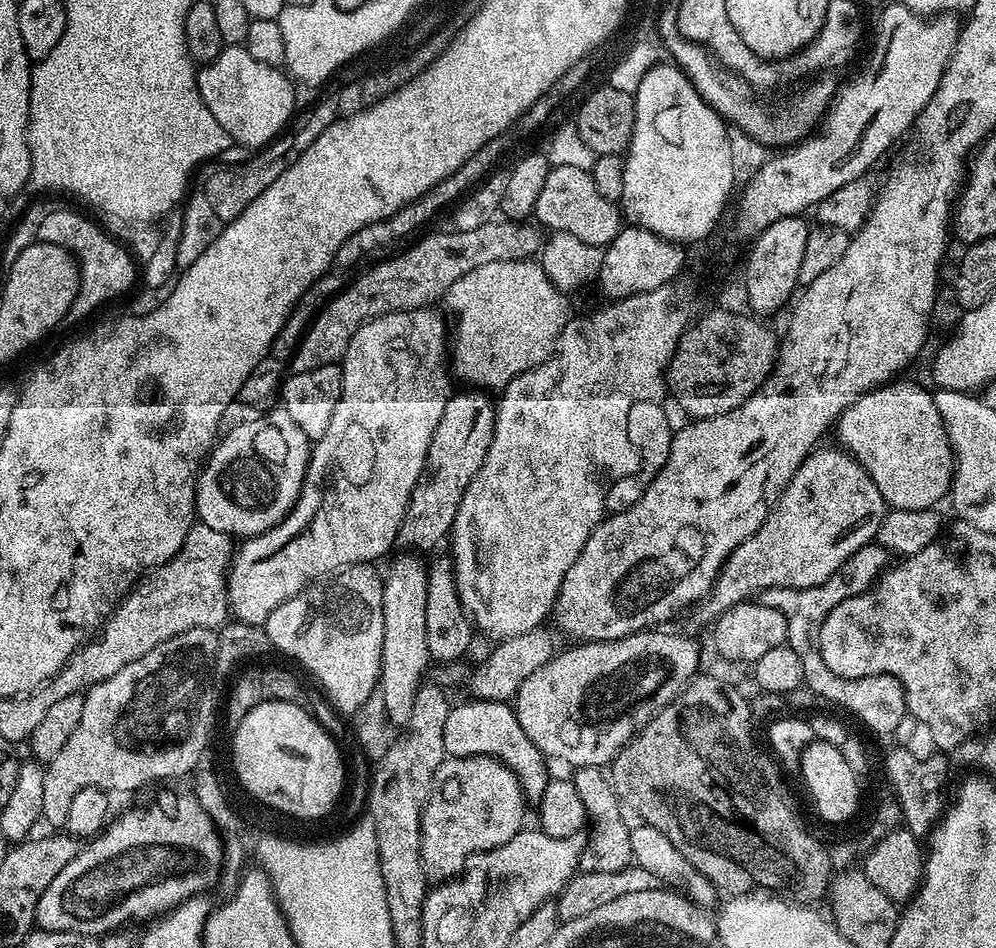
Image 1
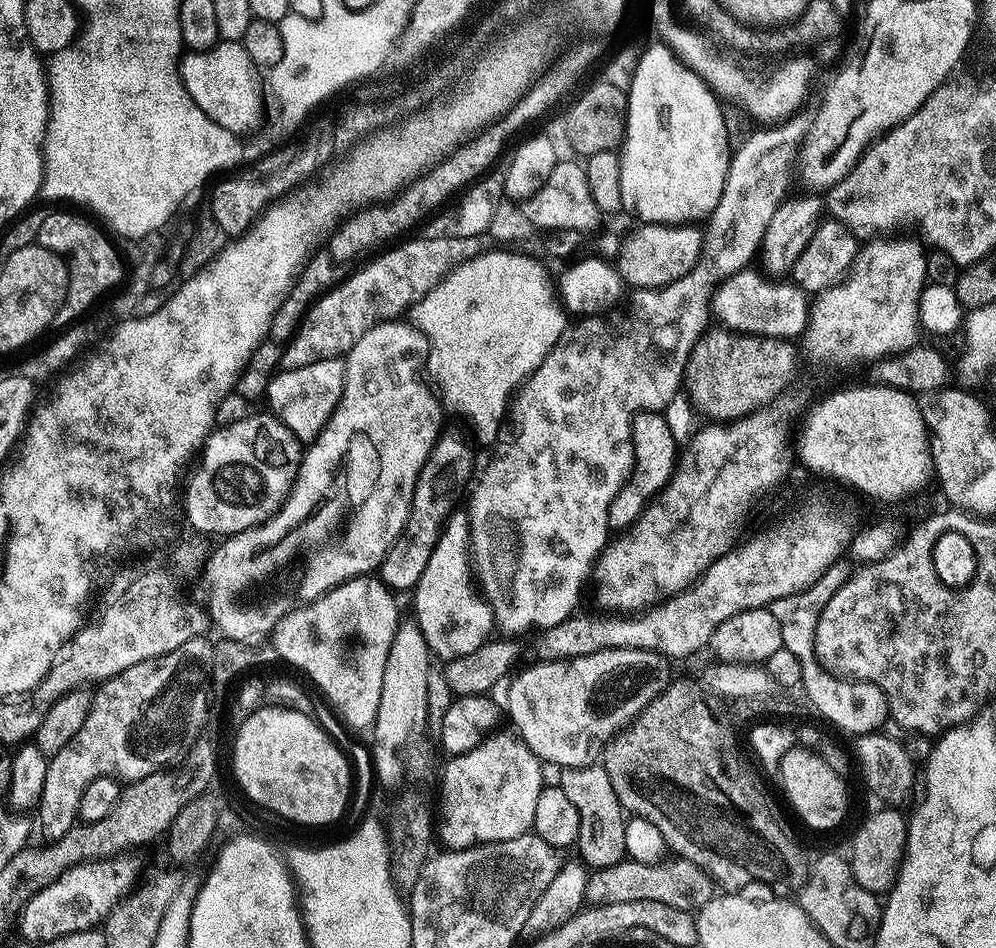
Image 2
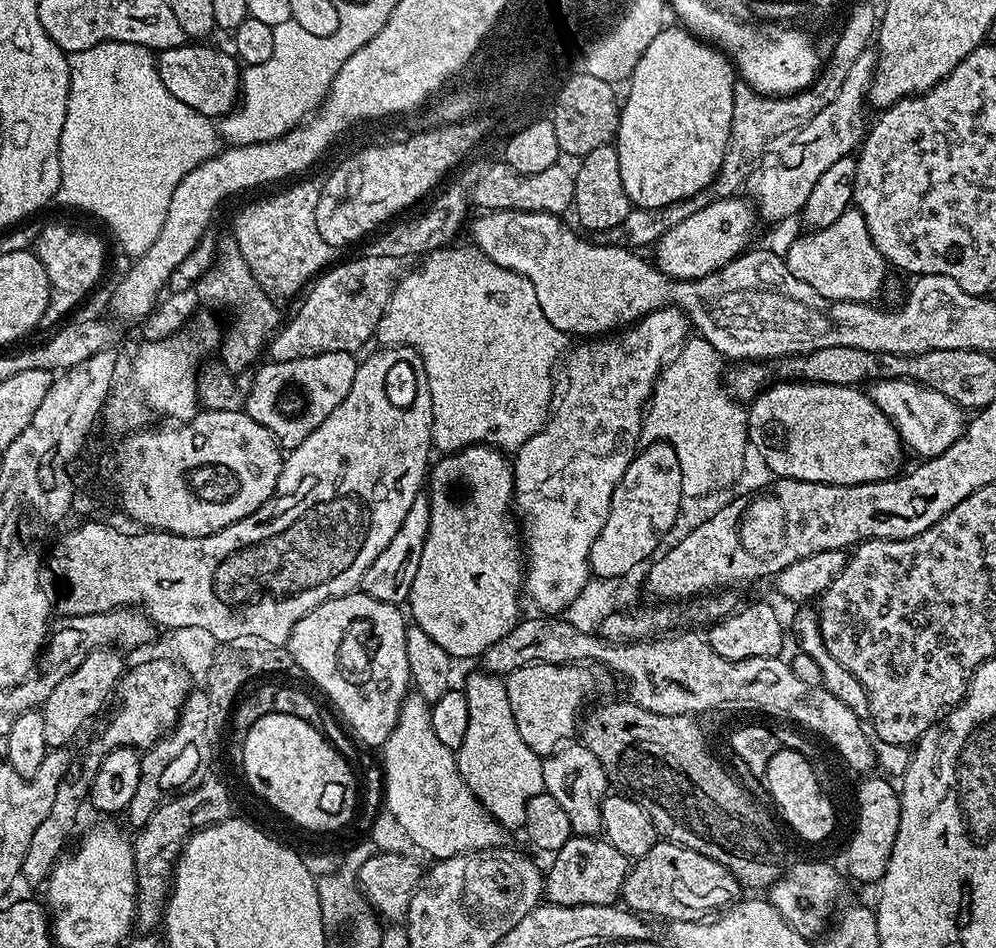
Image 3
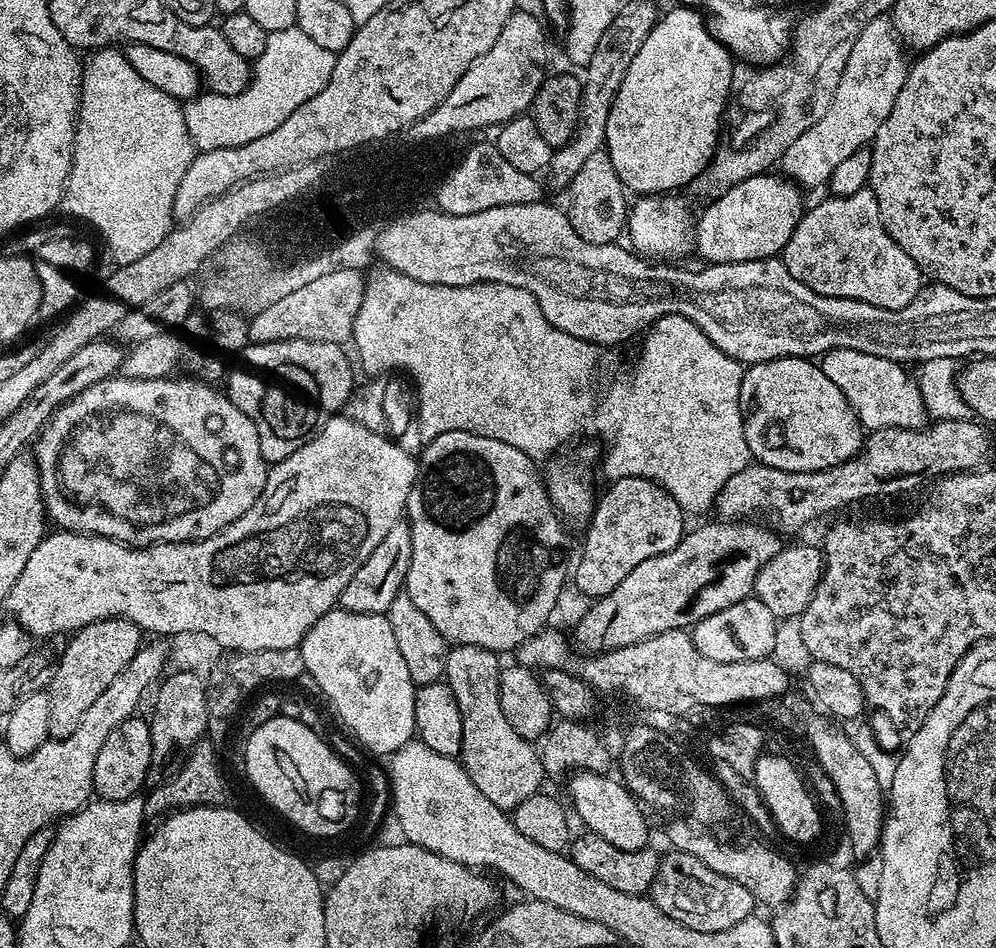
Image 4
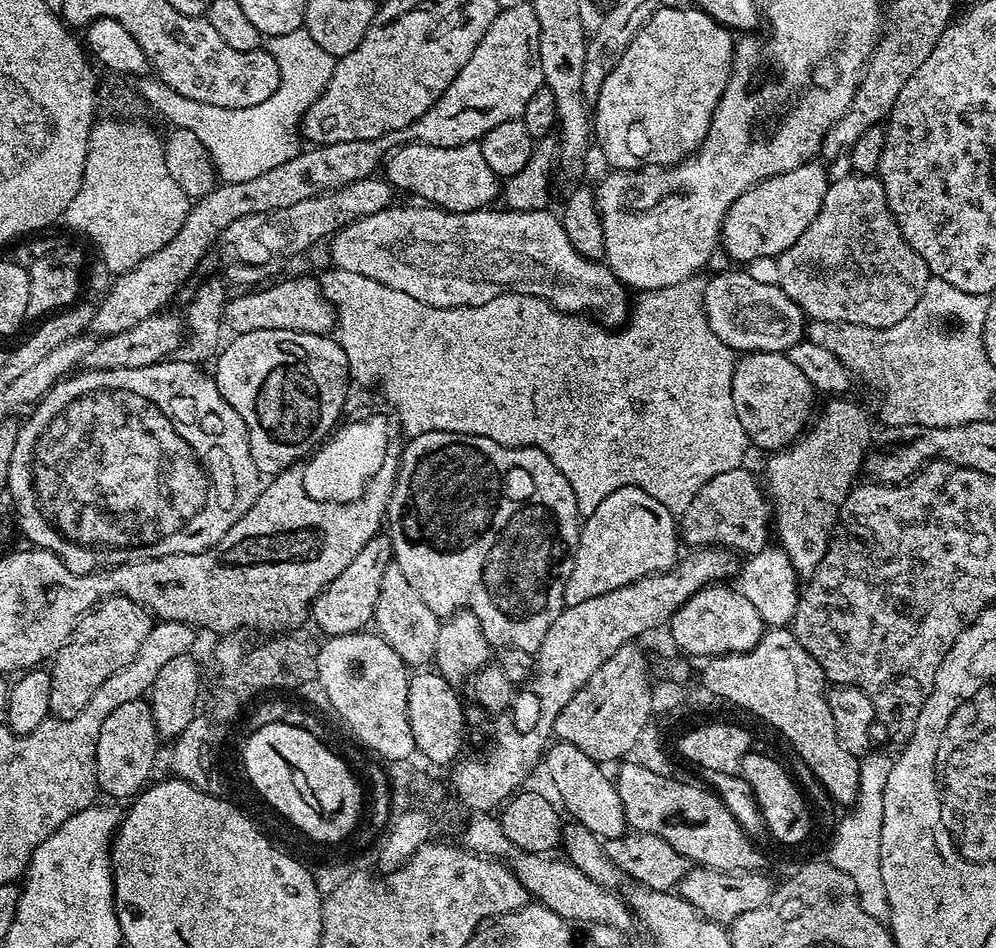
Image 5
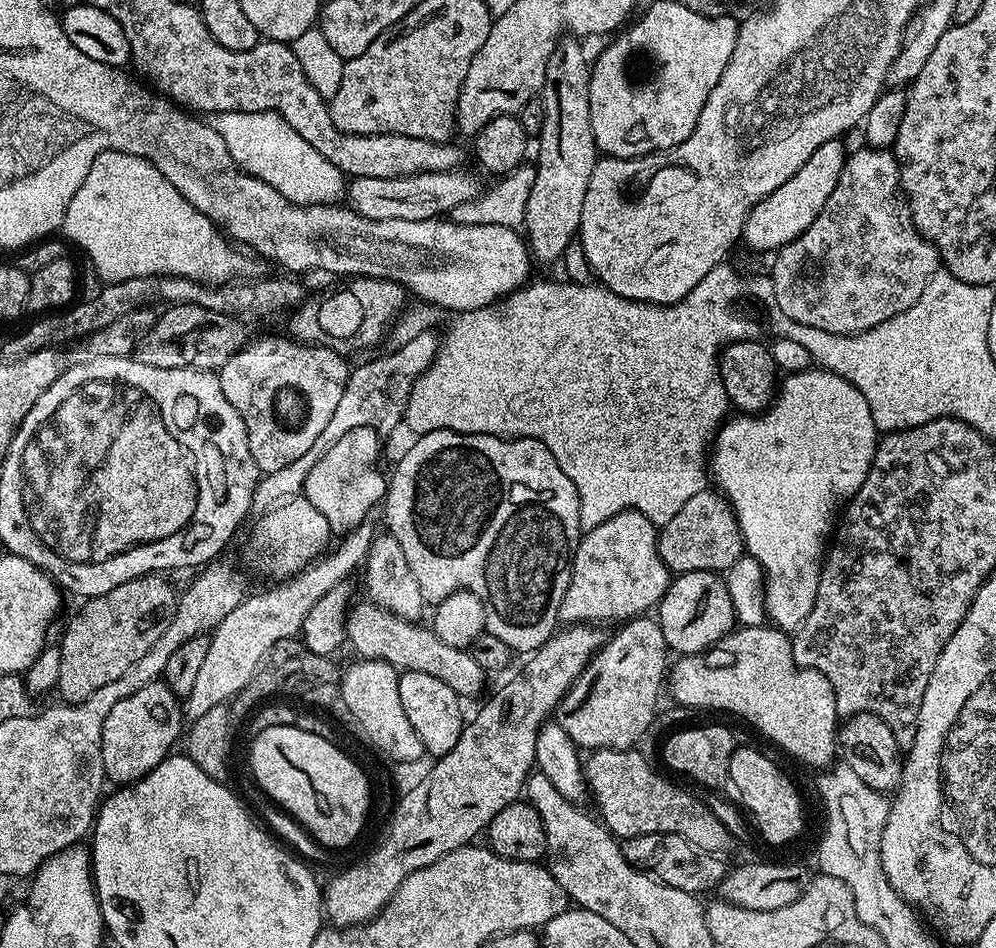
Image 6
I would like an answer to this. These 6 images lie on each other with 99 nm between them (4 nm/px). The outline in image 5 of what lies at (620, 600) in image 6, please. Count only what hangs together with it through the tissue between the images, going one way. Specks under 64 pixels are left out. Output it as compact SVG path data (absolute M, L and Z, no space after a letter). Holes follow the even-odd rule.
M622 486L610 494L594 510L594 514L583 517L580 526L578 554L574 558L574 570L570 570L570 578L566 578L564 603L567 606L578 606L578 602L586 602L590 598L598 598L602 594L610 594L622 586L630 586L642 578L652 576L655 572L669 572L681 559L682 541L678 535L678 520L658 498L646 494L638 486Z

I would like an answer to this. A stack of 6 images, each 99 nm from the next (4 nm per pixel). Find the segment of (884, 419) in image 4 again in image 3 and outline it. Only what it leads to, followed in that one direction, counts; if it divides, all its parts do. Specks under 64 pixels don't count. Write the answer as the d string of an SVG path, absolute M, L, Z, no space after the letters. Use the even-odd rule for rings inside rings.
M882 380L871 385L872 401L896 425L901 441L909 449L917 452L917 457L927 458L942 454L952 445L953 440L963 437L966 427L966 412L955 404L946 394L938 394L938 390L930 390L915 380Z

